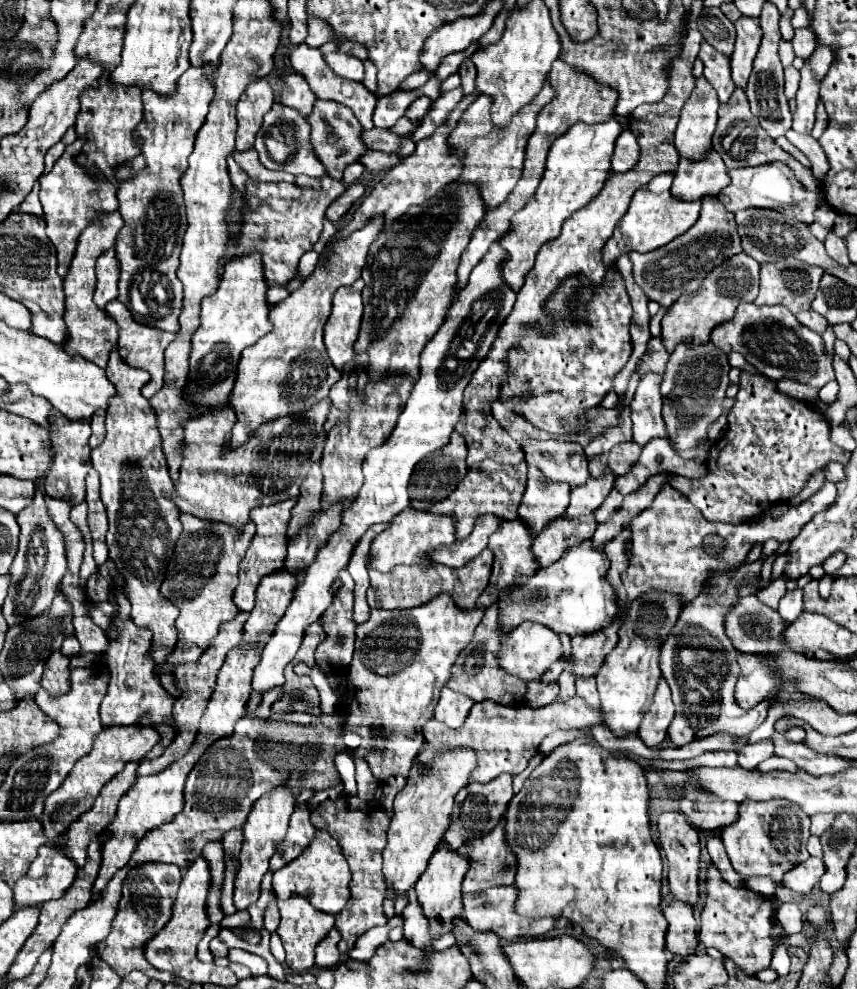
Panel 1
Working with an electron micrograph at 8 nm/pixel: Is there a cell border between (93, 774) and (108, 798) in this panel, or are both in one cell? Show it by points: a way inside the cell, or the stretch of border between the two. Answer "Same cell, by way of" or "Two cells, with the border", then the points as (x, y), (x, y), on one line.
Two cells, with the border (76, 821), (79, 817), (82, 817), (82, 814), (92, 809), (102, 788), (105, 788), (105, 785), (126, 767), (126, 764), (133, 763)

